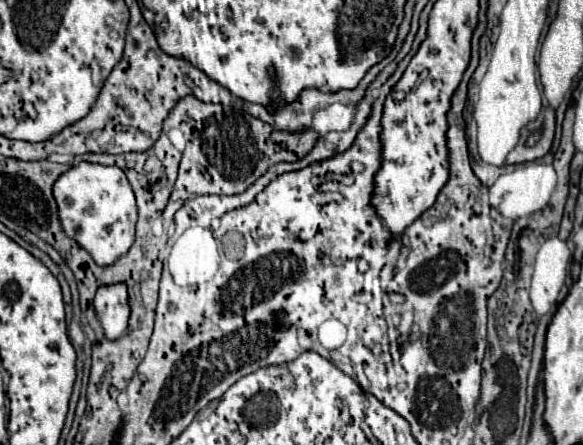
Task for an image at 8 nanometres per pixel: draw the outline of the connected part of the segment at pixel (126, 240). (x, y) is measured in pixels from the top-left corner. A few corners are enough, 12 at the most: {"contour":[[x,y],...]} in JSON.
{"contour":[[81,162],[55,182],[65,234],[99,266],[135,240],[121,168]]}

